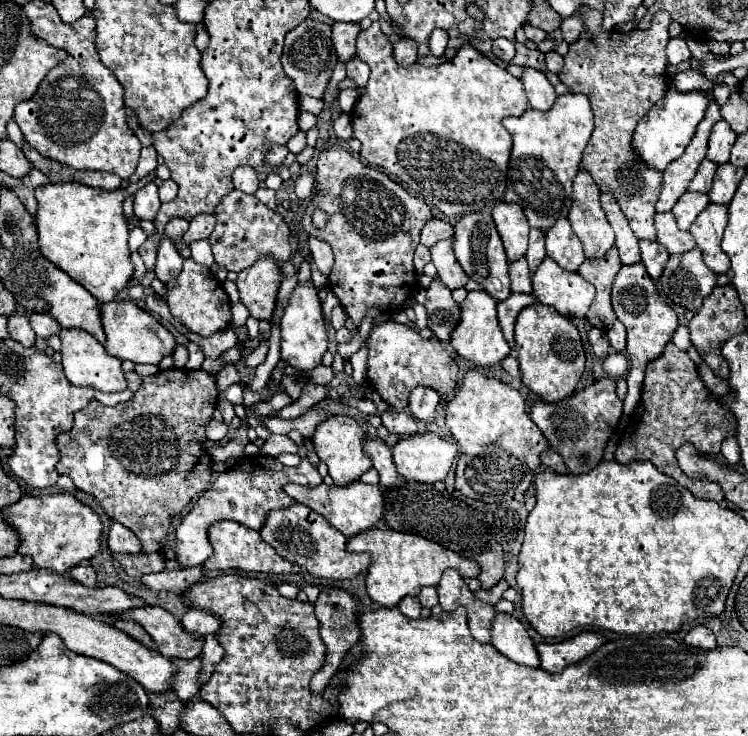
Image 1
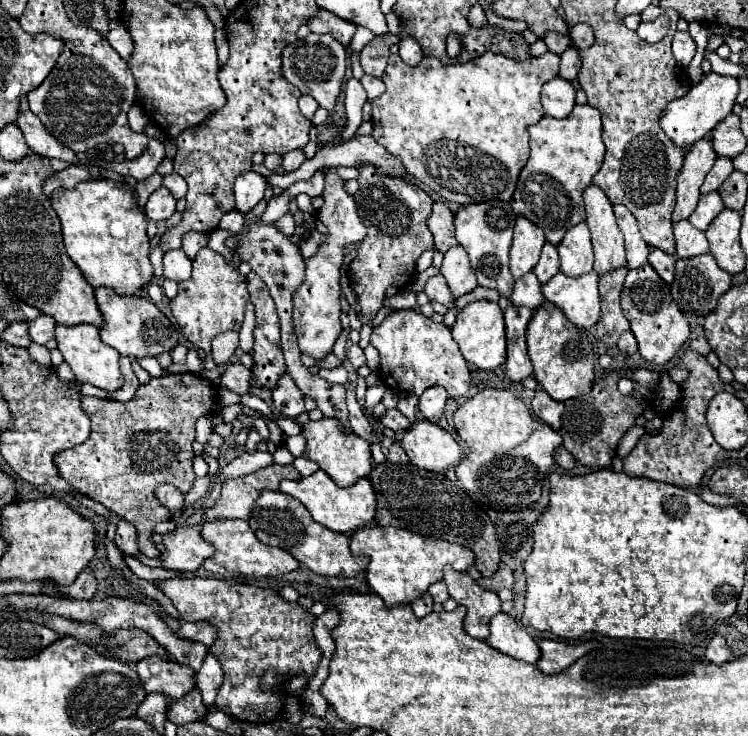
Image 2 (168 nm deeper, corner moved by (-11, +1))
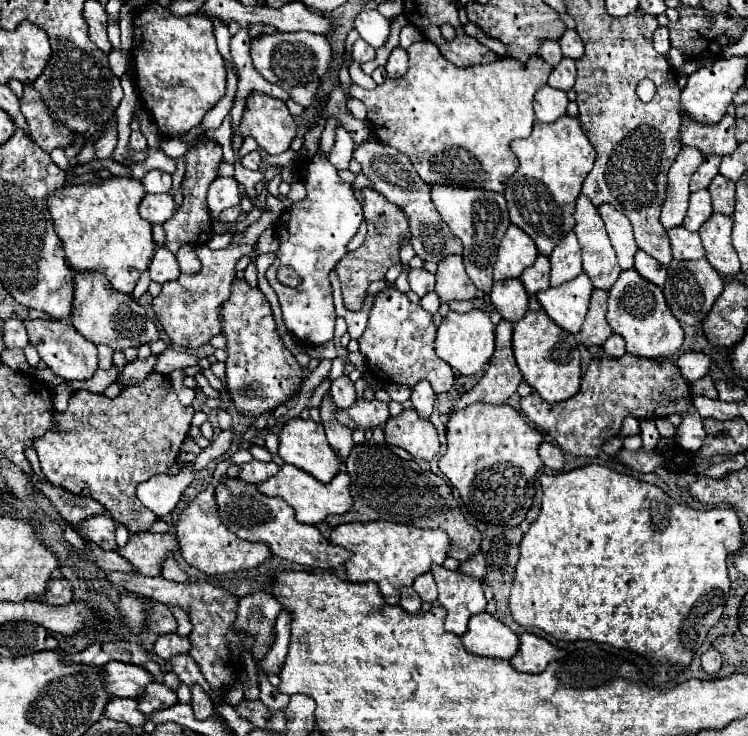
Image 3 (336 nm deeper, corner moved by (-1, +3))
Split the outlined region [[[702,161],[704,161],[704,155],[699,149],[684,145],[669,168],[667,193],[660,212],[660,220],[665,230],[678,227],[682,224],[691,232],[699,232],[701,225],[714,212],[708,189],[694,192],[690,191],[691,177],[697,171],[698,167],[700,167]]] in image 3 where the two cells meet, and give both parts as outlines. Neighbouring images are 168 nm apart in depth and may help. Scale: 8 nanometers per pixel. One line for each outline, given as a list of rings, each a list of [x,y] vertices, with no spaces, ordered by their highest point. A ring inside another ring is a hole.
[[[684,145],[669,168],[667,193],[660,212],[660,220],[665,230],[683,223],[692,192],[691,177],[702,161],[704,155],[699,149]]]
[[[708,189],[691,192],[682,225],[691,232],[699,232],[701,225],[711,217],[713,212],[712,199]]]

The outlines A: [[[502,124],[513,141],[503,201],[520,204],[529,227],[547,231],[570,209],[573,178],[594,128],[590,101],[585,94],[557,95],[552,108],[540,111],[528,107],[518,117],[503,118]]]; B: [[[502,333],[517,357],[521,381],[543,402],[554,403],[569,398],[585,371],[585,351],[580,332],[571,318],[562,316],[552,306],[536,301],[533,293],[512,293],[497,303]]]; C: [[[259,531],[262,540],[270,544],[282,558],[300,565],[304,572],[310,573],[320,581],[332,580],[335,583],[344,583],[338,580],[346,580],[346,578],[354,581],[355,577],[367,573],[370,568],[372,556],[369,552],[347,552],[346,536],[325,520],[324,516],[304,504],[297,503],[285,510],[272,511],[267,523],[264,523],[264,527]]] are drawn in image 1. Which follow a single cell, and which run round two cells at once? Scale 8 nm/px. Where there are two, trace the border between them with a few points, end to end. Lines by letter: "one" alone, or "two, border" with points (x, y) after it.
A: one
B: two, border (537, 301), (524, 307), (514, 320), (513, 350)
C: one

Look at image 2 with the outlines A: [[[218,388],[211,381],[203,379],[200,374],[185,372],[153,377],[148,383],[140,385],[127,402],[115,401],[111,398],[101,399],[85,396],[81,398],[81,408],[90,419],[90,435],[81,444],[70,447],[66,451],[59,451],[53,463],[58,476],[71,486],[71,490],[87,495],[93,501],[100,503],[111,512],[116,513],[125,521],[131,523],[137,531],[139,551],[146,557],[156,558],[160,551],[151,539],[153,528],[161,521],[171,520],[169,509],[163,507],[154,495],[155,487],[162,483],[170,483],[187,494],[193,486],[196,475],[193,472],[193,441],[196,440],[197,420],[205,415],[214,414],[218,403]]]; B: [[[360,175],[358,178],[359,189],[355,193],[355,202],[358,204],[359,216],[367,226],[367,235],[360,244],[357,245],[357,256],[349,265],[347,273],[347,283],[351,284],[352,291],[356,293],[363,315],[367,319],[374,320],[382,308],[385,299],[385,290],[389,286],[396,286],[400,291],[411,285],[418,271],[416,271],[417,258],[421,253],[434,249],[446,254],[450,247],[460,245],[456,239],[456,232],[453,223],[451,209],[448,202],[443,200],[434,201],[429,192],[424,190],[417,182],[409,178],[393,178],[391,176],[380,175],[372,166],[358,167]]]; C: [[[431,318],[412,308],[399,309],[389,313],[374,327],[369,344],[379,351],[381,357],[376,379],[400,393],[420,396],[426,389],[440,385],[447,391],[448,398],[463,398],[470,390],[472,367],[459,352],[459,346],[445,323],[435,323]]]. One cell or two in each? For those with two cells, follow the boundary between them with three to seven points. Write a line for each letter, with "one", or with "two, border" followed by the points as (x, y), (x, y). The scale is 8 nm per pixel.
A: one
B: two, border (434, 201), (431, 211), (426, 218), (426, 226), (431, 234), (434, 248)
C: one

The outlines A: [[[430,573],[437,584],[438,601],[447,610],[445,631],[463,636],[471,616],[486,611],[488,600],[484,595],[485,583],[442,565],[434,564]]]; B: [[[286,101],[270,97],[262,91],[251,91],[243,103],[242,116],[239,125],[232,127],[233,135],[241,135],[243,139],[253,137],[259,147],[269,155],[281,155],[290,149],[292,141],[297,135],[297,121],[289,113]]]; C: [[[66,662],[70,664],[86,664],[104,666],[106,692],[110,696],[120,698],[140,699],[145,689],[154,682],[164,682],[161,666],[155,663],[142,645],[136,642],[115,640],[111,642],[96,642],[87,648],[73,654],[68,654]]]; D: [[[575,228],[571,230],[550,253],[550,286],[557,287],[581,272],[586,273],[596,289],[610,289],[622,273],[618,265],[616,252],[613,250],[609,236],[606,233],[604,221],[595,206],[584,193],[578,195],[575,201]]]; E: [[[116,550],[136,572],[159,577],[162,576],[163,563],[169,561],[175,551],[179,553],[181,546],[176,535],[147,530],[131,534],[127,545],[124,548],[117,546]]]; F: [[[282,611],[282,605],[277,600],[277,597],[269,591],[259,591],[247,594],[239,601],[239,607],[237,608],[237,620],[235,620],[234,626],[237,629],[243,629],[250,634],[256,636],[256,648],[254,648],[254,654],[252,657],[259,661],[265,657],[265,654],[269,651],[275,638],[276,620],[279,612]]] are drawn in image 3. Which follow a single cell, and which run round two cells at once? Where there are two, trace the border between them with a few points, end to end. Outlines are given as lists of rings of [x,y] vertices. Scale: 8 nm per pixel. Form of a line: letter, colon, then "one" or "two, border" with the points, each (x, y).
A: one
B: one
C: two, border (104, 666), (111, 660), (136, 664), (143, 667), (152, 676), (154, 681)
D: two, border (572, 230), (580, 247), (583, 271)
E: one
F: one

